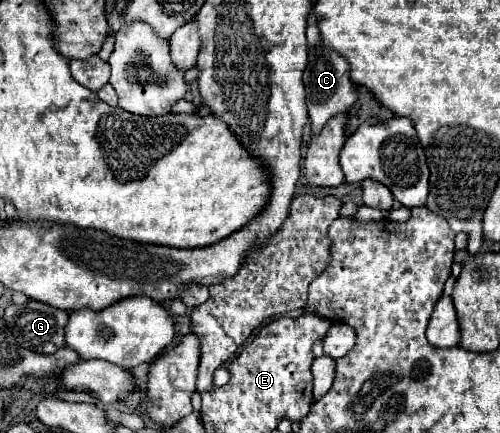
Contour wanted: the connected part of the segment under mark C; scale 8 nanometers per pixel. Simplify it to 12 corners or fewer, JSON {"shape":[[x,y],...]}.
{"shape":[[318,43],[304,71],[312,137],[356,101],[350,65]]}

